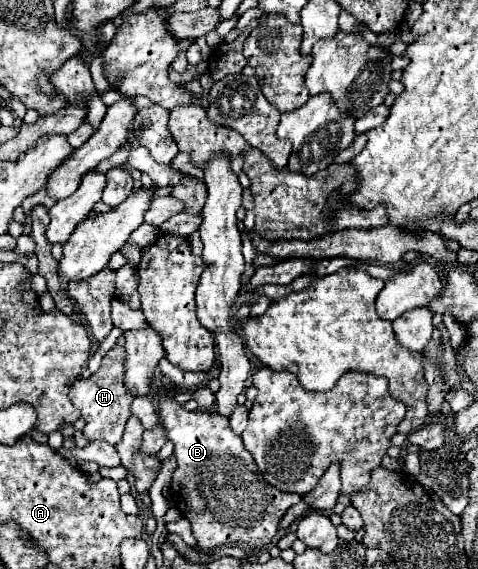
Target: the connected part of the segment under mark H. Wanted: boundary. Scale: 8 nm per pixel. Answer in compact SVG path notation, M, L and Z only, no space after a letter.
M115 345L105 357L101 367L89 379L77 379L69 391L71 403L81 411L81 419L85 421L83 435L89 443L107 441L109 445L117 445L121 441L127 419L131 417L131 401L133 395L125 389L125 349Z

